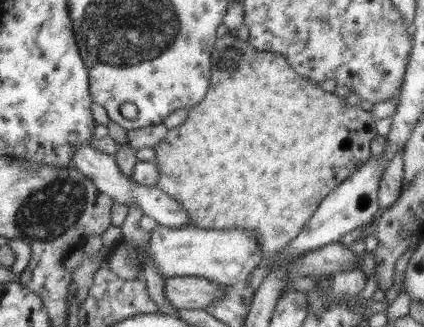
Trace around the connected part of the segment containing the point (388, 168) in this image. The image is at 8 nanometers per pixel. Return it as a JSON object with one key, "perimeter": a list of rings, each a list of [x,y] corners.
{"perimeter":[[[395,154],[385,166],[378,189],[379,213],[383,213],[400,196],[404,182],[404,159]]]}

